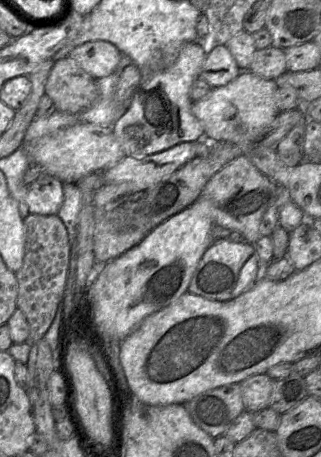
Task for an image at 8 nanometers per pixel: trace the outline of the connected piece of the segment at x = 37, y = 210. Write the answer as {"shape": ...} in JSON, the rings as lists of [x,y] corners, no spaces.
{"shape":[[[42,174],[29,187],[26,202],[30,214],[55,215],[64,201],[64,183]]]}

